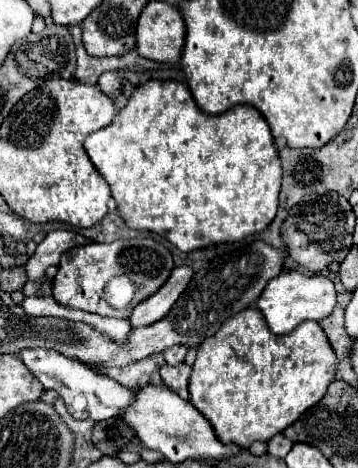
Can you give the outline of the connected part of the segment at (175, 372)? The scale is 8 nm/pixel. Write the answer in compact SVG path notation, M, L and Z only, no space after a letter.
M165 364L161 368L161 378L163 378L165 386L171 388L175 394L179 394L183 400L189 400L189 392L187 392L189 374L191 374L191 368L187 364L179 364L179 366Z

